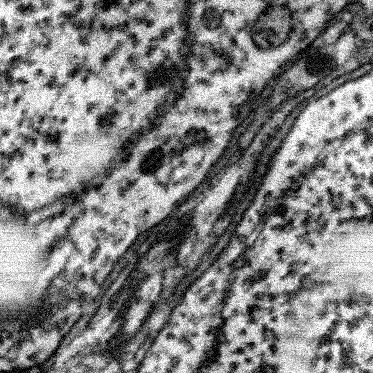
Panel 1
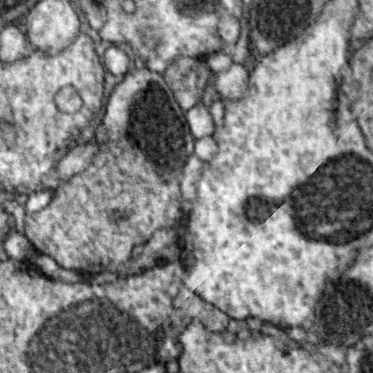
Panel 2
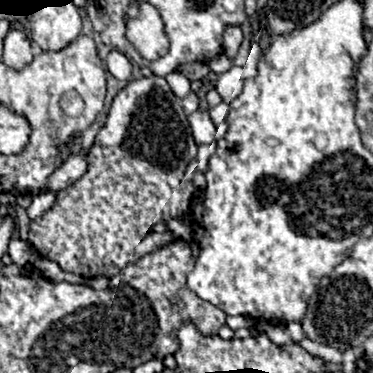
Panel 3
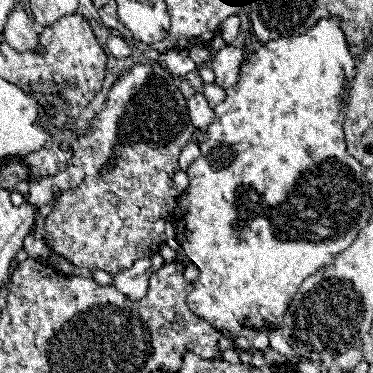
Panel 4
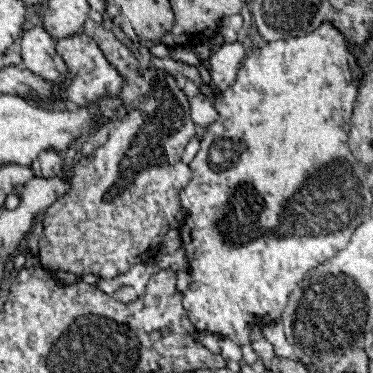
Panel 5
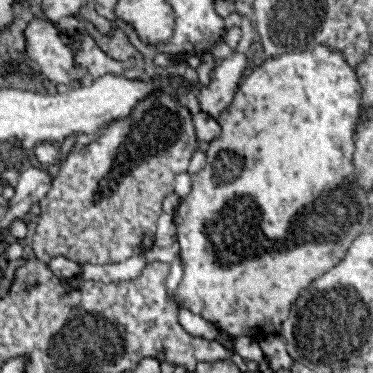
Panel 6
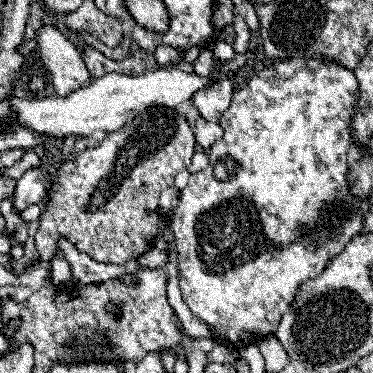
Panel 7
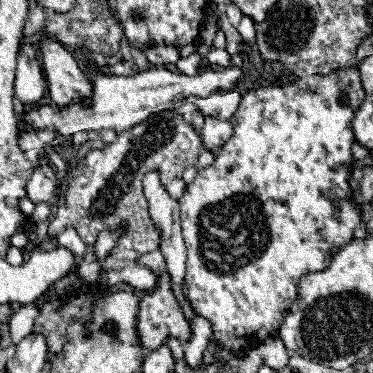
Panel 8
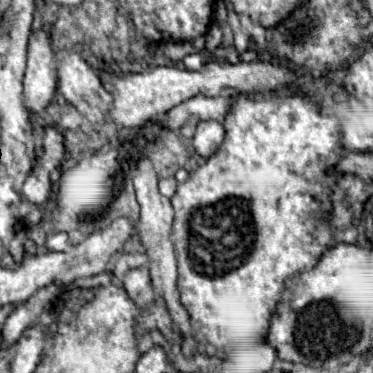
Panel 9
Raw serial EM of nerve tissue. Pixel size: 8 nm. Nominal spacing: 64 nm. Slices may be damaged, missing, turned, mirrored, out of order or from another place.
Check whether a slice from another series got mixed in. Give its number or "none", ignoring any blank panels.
1

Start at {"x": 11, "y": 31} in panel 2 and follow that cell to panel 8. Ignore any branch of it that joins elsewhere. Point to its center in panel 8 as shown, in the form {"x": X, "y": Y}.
{"x": 66, "y": 81}

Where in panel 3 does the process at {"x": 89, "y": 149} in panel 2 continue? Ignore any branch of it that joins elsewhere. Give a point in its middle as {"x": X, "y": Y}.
{"x": 73, "y": 169}

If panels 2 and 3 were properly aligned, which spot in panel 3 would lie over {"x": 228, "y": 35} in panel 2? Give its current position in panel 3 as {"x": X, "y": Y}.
{"x": 231, "y": 39}

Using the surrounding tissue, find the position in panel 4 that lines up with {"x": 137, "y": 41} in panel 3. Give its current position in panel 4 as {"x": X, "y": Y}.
{"x": 136, "y": 21}

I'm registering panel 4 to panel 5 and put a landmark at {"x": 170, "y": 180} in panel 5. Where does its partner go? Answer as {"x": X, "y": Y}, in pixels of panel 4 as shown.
{"x": 158, "y": 161}

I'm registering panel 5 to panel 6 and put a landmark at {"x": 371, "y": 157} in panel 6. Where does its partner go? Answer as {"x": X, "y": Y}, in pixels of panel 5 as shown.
{"x": 367, "y": 145}

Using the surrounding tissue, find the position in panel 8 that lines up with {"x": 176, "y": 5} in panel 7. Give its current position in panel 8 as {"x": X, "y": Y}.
{"x": 168, "y": 8}

